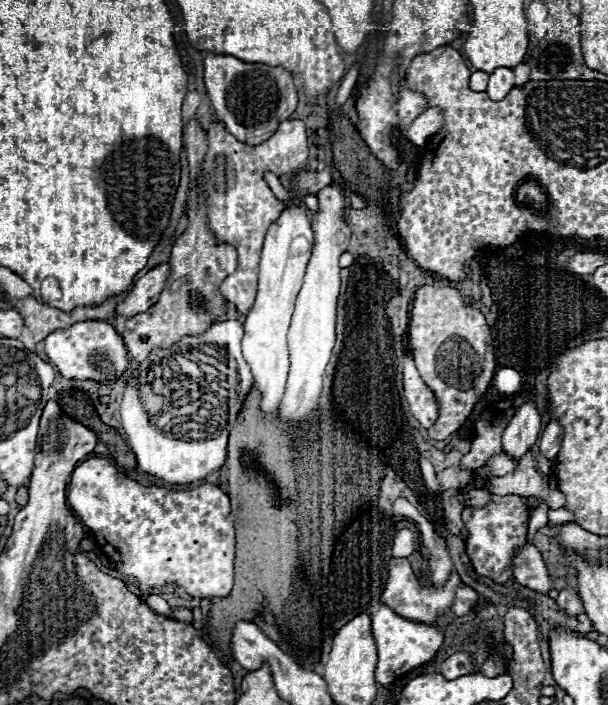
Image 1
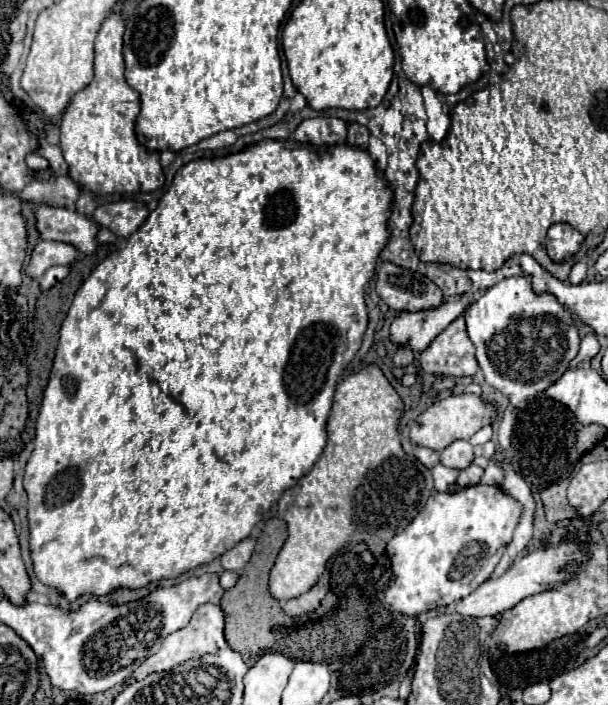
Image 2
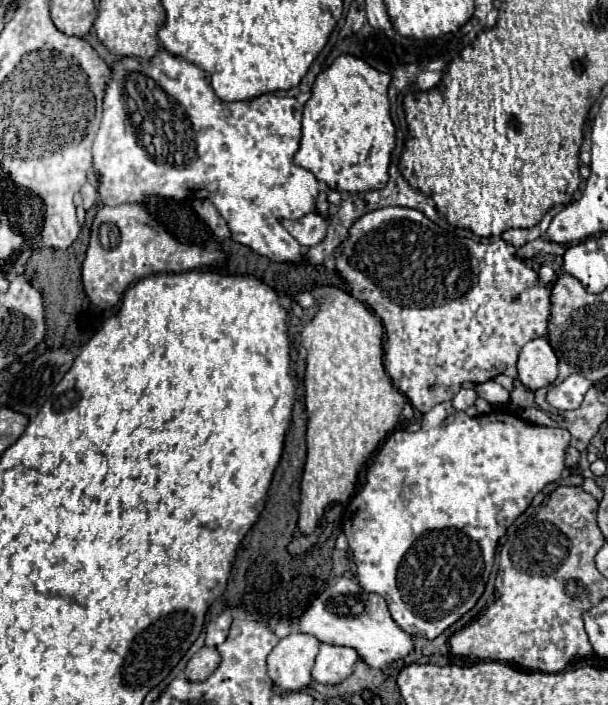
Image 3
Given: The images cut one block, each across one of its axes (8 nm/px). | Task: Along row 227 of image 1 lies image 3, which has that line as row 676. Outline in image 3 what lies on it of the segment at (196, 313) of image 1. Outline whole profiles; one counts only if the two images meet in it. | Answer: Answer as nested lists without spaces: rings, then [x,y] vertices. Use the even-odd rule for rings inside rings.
[[[204,646],[204,648],[200,648],[200,650],[190,658],[184,674],[186,674],[186,678],[188,678],[190,682],[202,682],[202,680],[206,680],[206,678],[216,670],[218,664],[220,664],[220,654],[218,654],[218,650]]]

